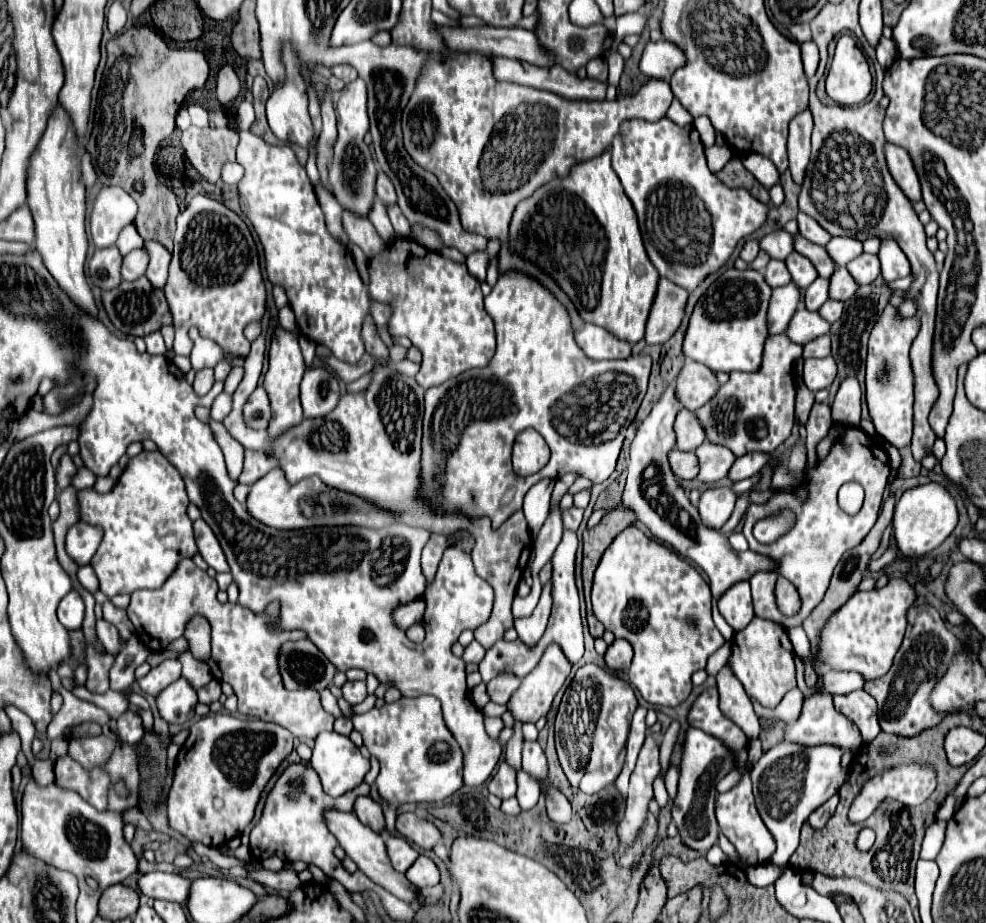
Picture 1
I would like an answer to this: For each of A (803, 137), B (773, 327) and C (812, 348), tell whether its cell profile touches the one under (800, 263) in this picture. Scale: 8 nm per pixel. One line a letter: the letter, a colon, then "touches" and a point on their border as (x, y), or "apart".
A: apart
B: touches (796, 286)
C: apart

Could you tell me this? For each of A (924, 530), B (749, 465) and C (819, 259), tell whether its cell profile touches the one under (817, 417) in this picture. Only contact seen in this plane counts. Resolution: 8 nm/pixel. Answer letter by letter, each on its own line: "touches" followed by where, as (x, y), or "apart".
A: apart
B: apart
C: apart

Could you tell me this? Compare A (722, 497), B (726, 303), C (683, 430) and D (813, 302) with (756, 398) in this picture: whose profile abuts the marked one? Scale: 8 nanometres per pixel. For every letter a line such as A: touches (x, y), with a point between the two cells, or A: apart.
A: apart
B: touches (760, 363)
C: touches (701, 425)
D: apart

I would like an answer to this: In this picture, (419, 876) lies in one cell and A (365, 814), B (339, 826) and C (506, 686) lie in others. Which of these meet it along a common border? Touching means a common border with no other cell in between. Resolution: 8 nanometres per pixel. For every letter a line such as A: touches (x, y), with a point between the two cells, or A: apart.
A: apart
B: touches (410, 882)
C: apart

